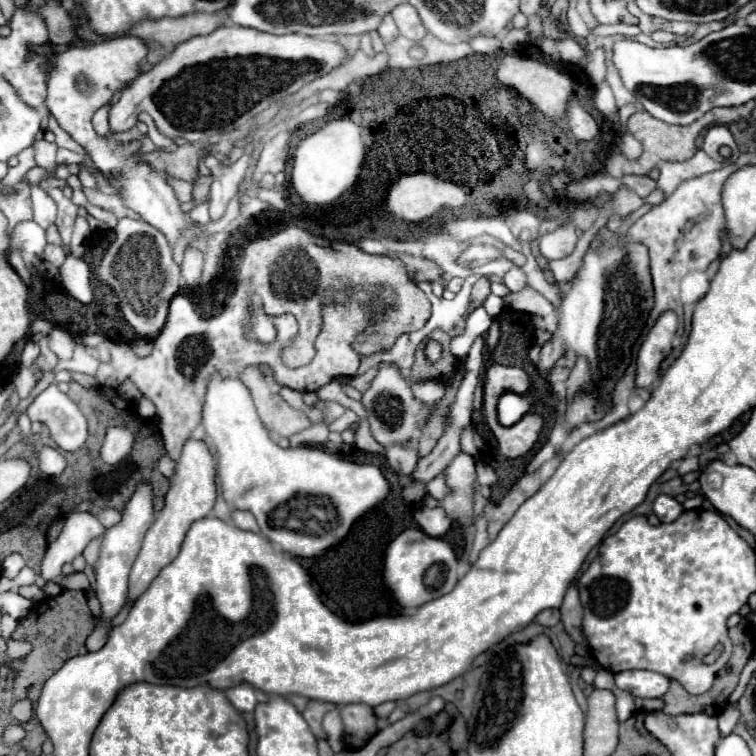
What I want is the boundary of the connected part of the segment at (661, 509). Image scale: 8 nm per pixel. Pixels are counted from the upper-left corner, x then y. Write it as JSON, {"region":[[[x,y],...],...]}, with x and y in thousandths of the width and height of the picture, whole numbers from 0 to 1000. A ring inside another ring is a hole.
{"region":[[[872,655],[864,665],[864,679],[877,689],[877,692],[888,692],[893,689],[901,679],[903,679],[903,668],[888,657],[888,655]]]}

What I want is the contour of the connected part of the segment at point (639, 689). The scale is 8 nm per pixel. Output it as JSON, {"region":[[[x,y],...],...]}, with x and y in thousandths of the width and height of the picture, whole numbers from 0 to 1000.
{"region":[[[840,885],[813,890],[813,906],[824,914],[837,917],[840,922],[877,922],[885,911],[885,898],[866,888]]]}

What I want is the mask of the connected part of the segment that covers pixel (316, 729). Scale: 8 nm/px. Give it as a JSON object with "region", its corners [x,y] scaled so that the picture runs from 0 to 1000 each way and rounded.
{"region":[[[409,927],[403,940],[398,943],[401,951],[406,954],[406,959],[411,962],[411,970],[419,975],[419,978],[433,978],[427,962],[425,962],[425,954],[427,954],[427,946],[440,940],[443,933],[440,930],[427,930],[427,927]]]}

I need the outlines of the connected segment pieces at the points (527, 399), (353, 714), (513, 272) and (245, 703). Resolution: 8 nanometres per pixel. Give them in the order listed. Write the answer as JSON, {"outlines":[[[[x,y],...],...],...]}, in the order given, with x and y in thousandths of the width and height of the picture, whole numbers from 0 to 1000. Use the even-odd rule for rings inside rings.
{"outlines":[[[[668,520],[660,528],[657,536],[657,546],[660,546],[660,560],[665,560],[668,565],[679,562],[687,557],[687,549],[694,549],[705,530],[710,528],[710,522],[681,522],[681,520]]],[[[459,933],[451,938],[451,951],[456,959],[454,980],[464,993],[483,988],[485,980],[499,970],[499,948],[493,943],[493,935]]],[[[679,353],[679,356],[673,356],[671,364],[665,366],[665,374],[673,380],[673,385],[684,388],[684,385],[689,385],[689,382],[694,380],[694,369],[697,369],[694,358],[692,358],[689,353]]],[[[327,903],[306,909],[298,917],[300,917],[300,925],[308,930],[308,935],[316,940],[335,940],[340,935],[340,930],[352,929],[356,925],[353,918]]]]}

